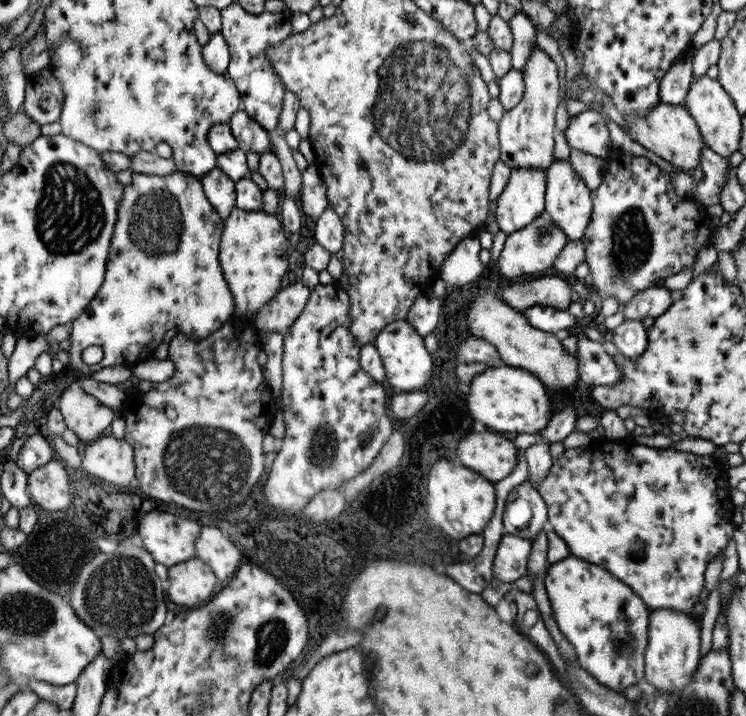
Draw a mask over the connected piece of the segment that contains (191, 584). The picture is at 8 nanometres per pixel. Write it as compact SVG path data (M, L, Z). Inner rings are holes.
M196 556L167 567L167 580L167 600L192 608L208 601L220 586L213 572Z

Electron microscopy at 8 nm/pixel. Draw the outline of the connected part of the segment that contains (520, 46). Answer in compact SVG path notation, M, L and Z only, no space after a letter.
M523 13L515 14L508 24L512 35L512 46L508 51L510 63L513 69L522 72L523 65L531 54L531 48L537 46L535 44L536 30Z

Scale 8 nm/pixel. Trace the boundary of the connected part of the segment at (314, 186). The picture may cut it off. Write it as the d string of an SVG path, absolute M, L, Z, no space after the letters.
M307 165L300 172L301 188L297 196L297 206L302 217L315 221L316 218L328 207L326 201L326 186L322 183L315 167Z

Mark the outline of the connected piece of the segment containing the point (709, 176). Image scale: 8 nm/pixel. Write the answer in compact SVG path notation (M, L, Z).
M707 146L701 149L699 170L701 170L702 177L694 185L696 199L700 204L708 207L713 202L717 202L718 194L727 182L726 172L728 172L728 168L730 168L730 164L727 157L717 156Z

